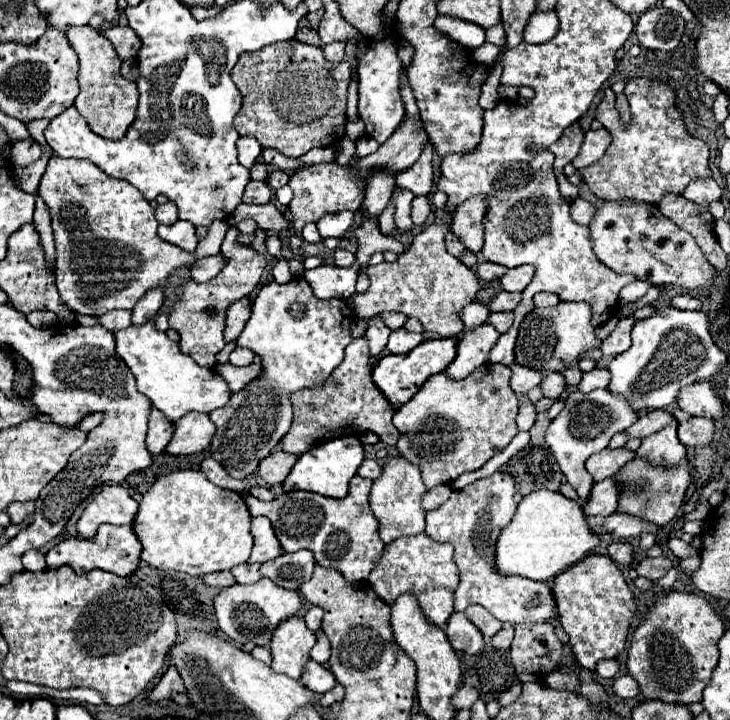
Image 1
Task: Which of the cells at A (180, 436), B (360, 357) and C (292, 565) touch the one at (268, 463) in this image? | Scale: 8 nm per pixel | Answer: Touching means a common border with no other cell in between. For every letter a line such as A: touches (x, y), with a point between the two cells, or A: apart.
A: apart
B: touches (289, 452)
C: apart

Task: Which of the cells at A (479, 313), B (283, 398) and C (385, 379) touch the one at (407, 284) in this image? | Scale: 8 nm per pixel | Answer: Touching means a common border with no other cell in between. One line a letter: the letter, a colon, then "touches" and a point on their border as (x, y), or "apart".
A: touches (459, 314)
B: touches (351, 309)
C: touches (449, 337)

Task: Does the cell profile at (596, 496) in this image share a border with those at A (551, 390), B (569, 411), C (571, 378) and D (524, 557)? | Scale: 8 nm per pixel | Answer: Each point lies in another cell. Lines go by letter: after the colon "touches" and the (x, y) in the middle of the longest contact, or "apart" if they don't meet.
A: apart
B: touches (588, 494)
C: apart
D: touches (582, 510)

